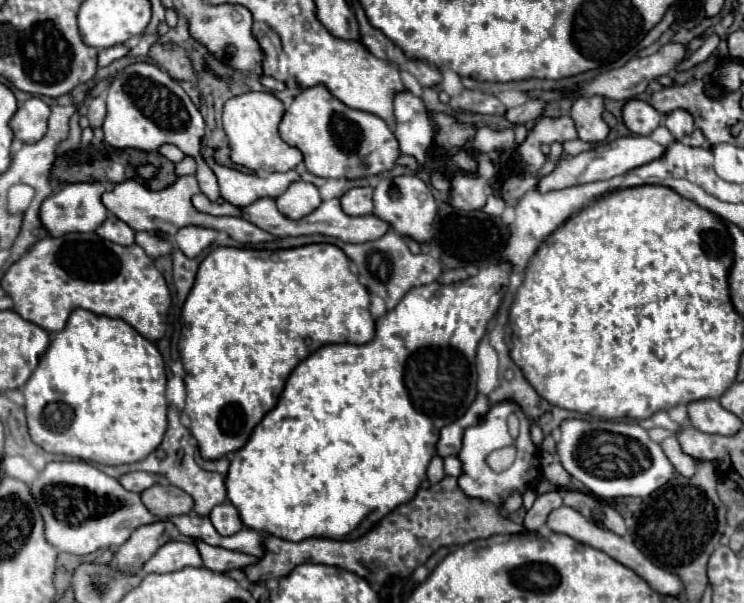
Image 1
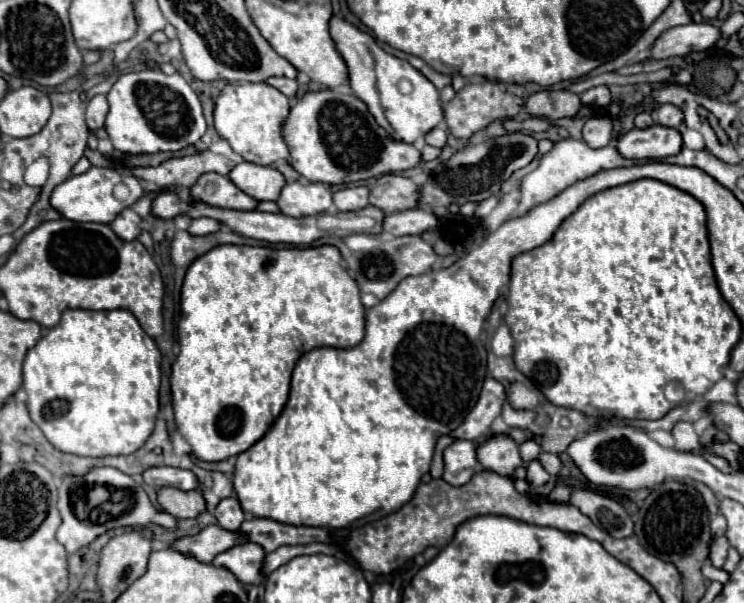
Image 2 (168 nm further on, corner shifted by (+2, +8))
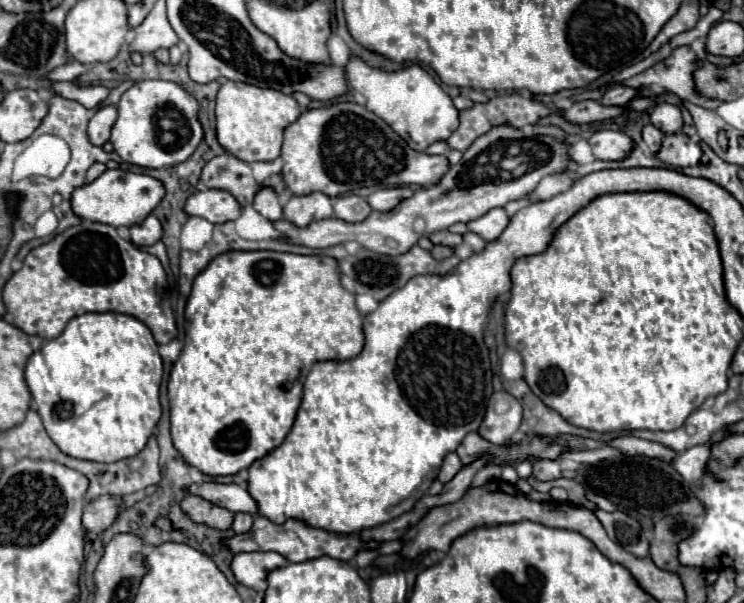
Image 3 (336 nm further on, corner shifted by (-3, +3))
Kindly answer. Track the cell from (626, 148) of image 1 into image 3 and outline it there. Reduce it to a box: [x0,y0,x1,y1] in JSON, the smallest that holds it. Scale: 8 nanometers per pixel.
[656,134,702,168]

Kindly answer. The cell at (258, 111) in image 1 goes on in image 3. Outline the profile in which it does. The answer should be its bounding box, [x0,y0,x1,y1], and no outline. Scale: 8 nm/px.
[216,80,300,162]

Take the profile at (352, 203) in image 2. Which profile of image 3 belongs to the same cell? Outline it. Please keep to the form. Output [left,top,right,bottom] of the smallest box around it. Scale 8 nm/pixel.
[334,196,372,222]

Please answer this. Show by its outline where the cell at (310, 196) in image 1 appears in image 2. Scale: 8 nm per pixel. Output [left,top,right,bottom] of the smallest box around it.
[277,183,333,217]

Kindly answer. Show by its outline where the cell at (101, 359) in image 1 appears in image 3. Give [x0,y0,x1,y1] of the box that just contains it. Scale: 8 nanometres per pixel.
[26,314,164,462]

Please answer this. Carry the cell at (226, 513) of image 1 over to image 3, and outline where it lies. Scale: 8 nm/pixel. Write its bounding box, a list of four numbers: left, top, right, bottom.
[232,512,254,534]

